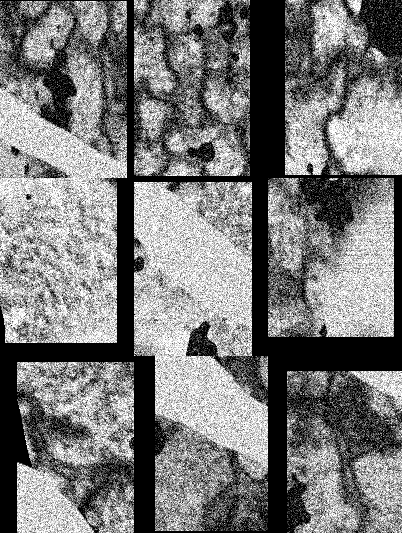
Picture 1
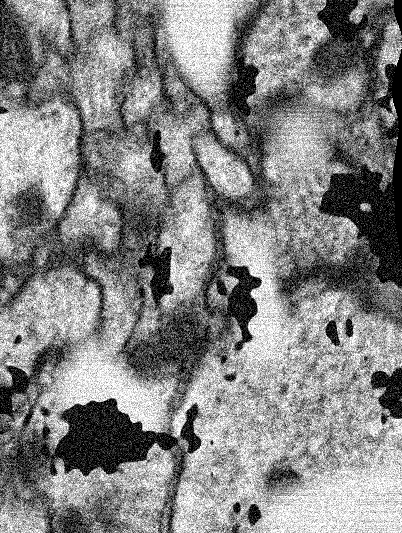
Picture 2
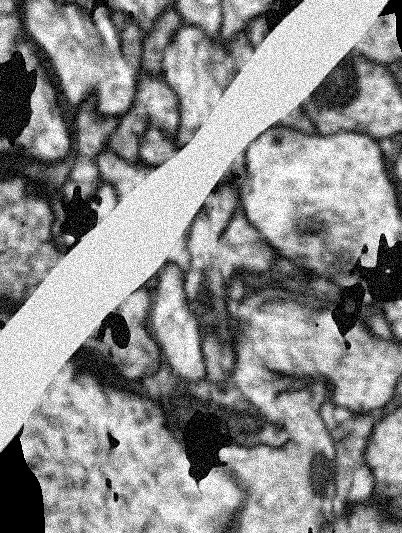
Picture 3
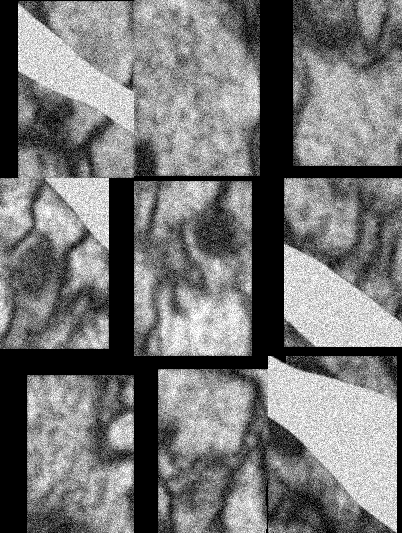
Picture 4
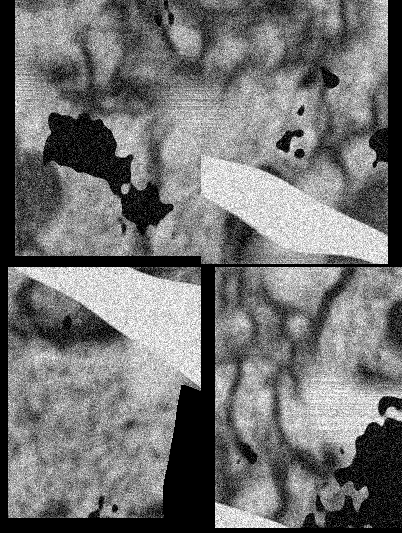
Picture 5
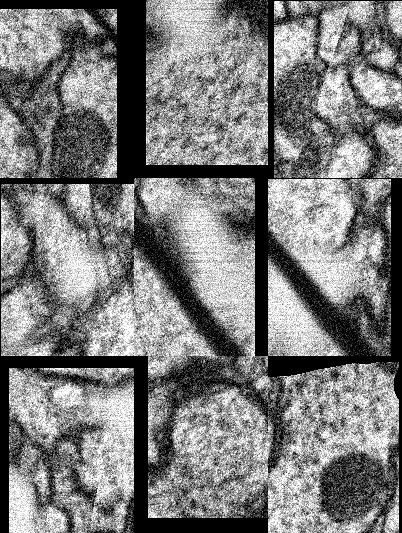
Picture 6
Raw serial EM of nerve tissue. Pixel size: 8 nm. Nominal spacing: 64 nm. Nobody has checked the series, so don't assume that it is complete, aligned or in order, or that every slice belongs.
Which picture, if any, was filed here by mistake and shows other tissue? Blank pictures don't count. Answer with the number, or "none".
none

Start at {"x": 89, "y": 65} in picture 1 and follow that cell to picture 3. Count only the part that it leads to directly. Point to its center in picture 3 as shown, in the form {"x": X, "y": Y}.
{"x": 178, "y": 328}

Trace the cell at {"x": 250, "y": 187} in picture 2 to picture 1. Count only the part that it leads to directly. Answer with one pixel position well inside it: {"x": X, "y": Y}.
{"x": 45, "y": 40}

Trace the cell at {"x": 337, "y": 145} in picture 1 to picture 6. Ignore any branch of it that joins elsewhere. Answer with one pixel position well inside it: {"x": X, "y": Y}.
{"x": 24, "y": 19}

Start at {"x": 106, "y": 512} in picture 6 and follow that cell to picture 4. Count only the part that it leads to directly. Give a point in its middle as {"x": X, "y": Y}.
{"x": 321, "y": 218}

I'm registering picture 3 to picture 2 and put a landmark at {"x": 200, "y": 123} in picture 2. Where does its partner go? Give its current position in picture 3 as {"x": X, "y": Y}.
{"x": 110, "y": 165}

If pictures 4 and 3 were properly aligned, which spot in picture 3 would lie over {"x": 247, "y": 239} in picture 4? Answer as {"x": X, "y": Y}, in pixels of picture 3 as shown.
{"x": 368, "y": 79}

